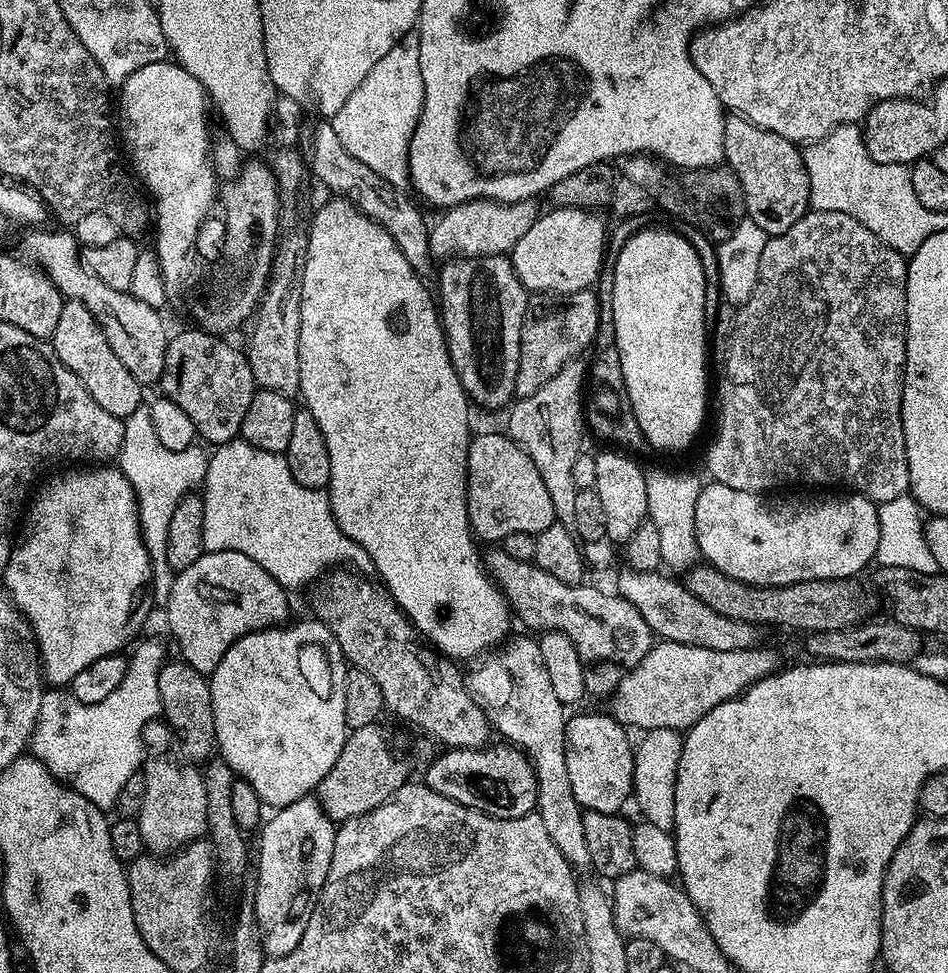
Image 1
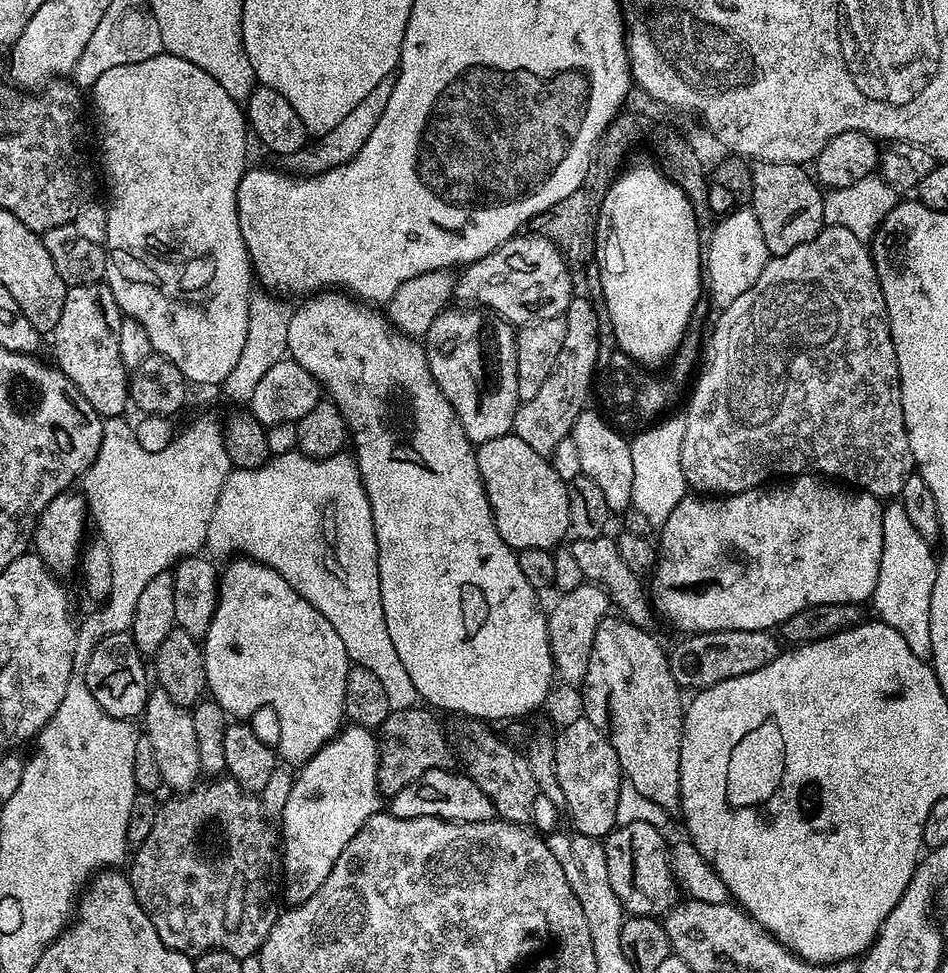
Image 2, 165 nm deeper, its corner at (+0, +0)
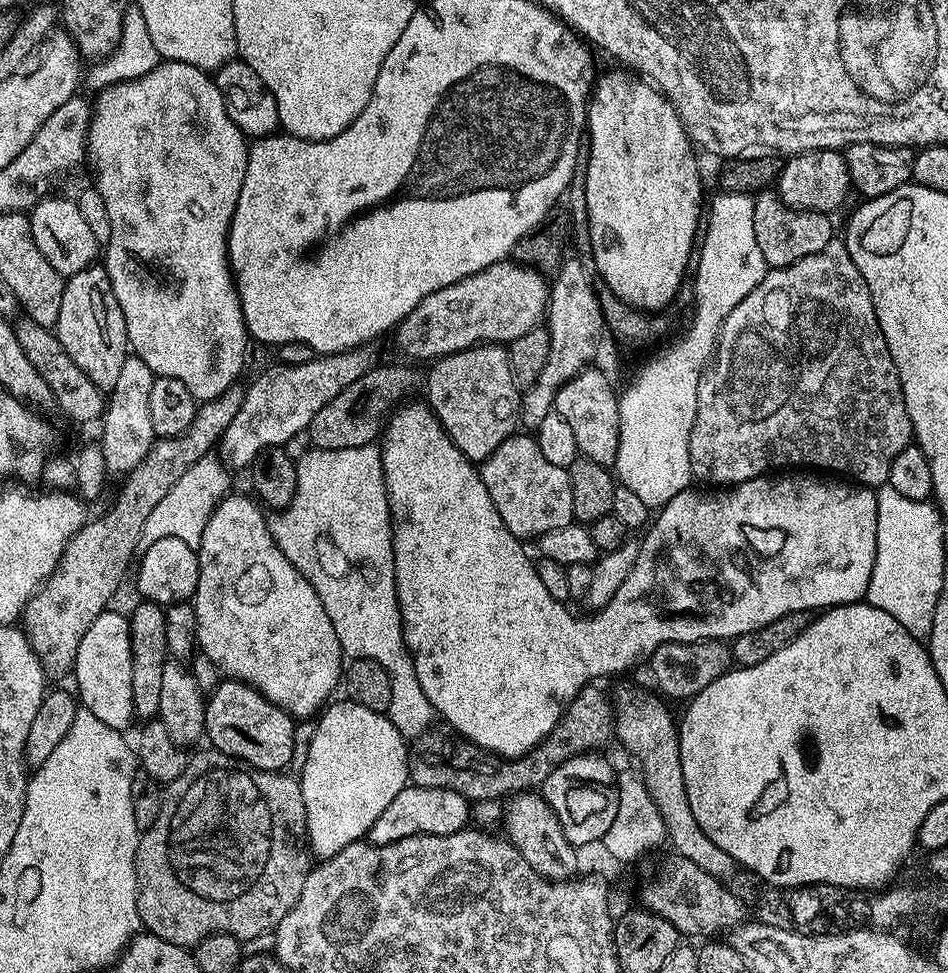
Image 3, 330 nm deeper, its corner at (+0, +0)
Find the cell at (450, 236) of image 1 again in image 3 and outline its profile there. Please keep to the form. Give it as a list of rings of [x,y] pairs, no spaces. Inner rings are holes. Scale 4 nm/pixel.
[[[361,346],[348,352],[320,354],[305,364],[273,363],[273,368],[266,369],[252,385],[247,385],[242,410],[238,410],[234,422],[226,426],[218,445],[223,463],[232,470],[247,469],[260,452],[281,447],[294,438],[294,434],[305,431],[314,414],[318,414],[330,398],[338,398],[350,382],[358,382],[358,378],[377,367],[378,360],[372,350]]]

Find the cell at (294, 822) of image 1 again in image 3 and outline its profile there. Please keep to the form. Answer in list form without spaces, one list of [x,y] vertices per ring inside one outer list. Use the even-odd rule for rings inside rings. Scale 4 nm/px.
[[[332,702],[323,709],[316,725],[316,733],[310,743],[306,766],[299,773],[302,802],[306,802],[306,822],[308,823],[308,846],[311,855],[327,858],[338,854],[348,844],[363,841],[370,826],[378,822],[378,814],[398,798],[398,794],[409,783],[409,745],[403,734],[396,729],[383,712],[366,710],[366,706],[343,702]]]

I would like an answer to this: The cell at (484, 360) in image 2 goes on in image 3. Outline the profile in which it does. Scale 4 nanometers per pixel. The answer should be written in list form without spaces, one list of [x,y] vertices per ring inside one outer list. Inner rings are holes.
[[[481,342],[474,348],[439,357],[429,368],[432,369],[428,372],[428,397],[426,397],[428,407],[439,418],[440,425],[446,430],[454,446],[462,450],[464,457],[473,462],[483,462],[518,428],[521,393],[510,374],[507,347]]]

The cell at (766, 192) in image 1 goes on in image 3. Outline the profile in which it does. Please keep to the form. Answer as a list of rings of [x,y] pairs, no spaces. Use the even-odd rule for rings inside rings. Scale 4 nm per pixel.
[[[765,190],[754,196],[754,238],[758,238],[758,250],[762,250],[762,258],[768,263],[769,269],[785,268],[810,254],[818,254],[834,239],[831,215],[822,212],[807,212],[786,206],[780,201],[775,191]]]

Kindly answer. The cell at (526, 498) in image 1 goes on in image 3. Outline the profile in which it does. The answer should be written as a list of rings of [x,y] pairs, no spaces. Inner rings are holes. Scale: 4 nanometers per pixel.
[[[513,434],[504,439],[502,446],[494,450],[479,465],[480,477],[494,502],[494,510],[506,522],[510,534],[517,538],[538,538],[550,530],[573,523],[572,495],[567,468],[553,466],[538,450],[535,435]]]

